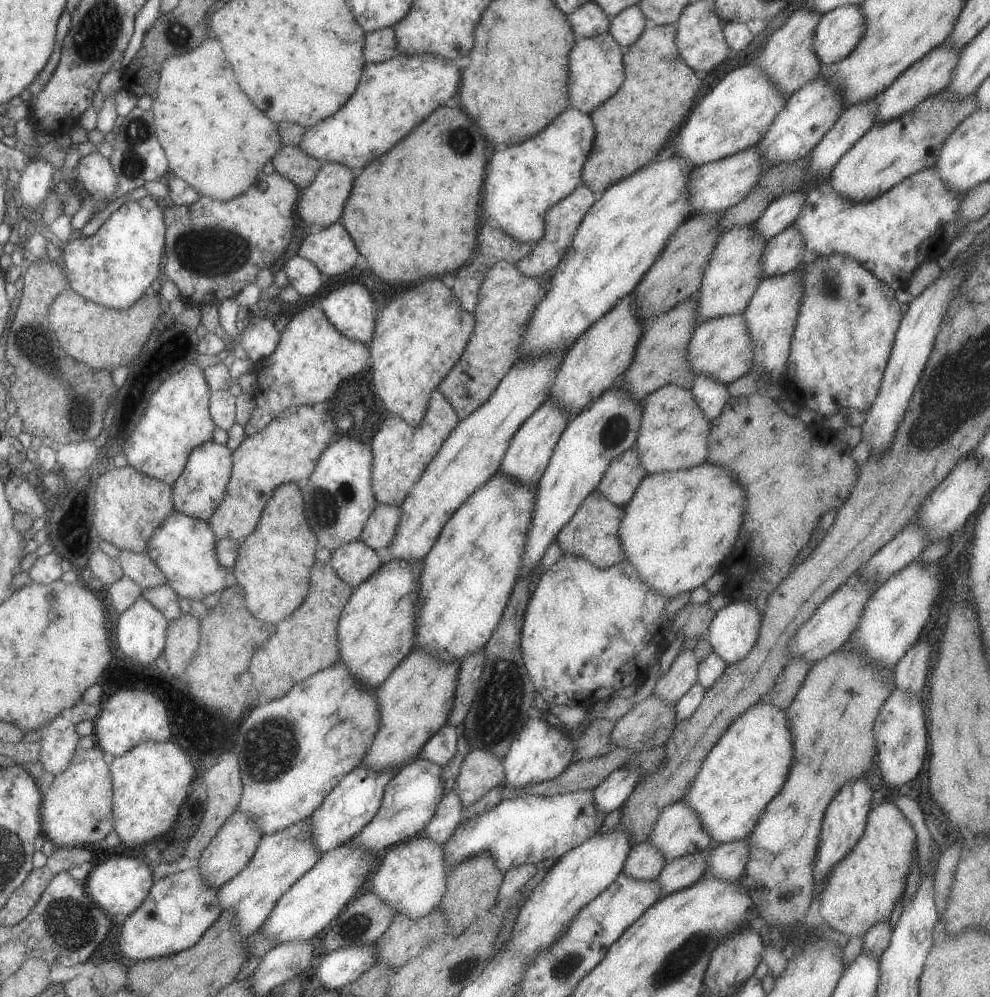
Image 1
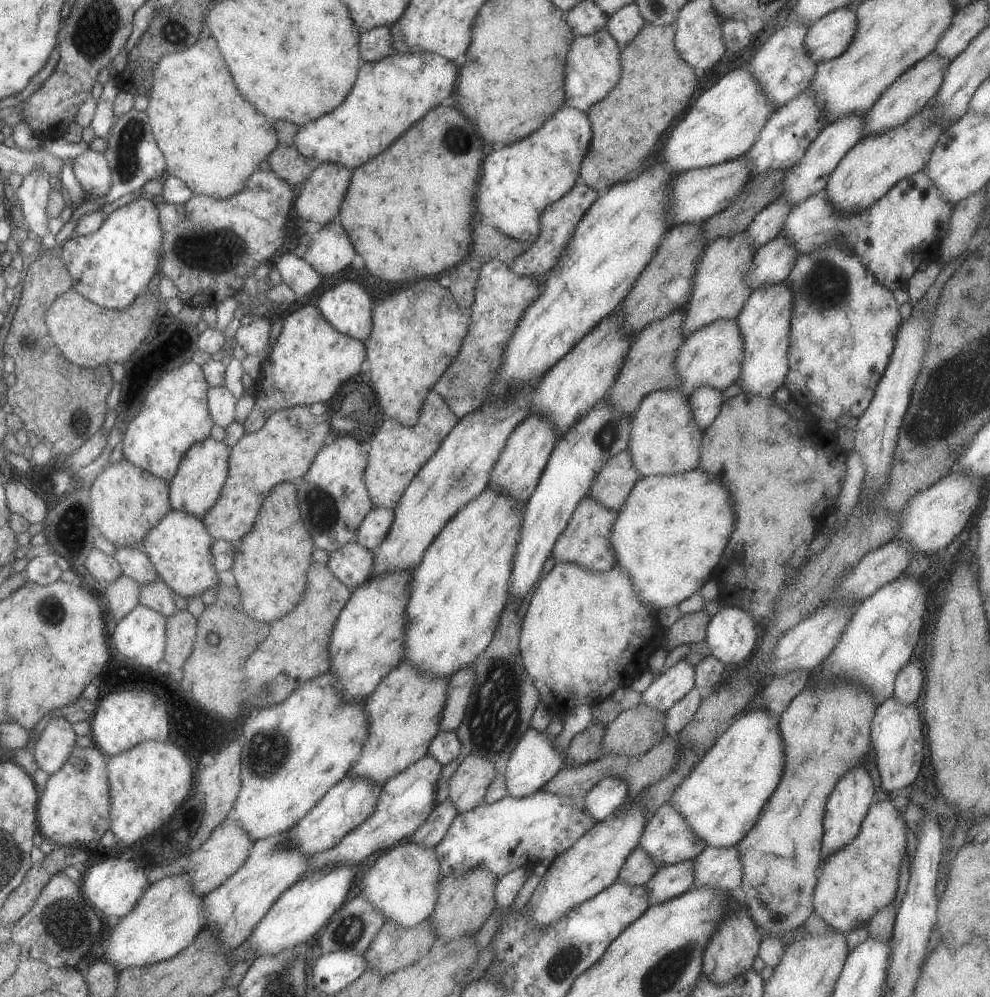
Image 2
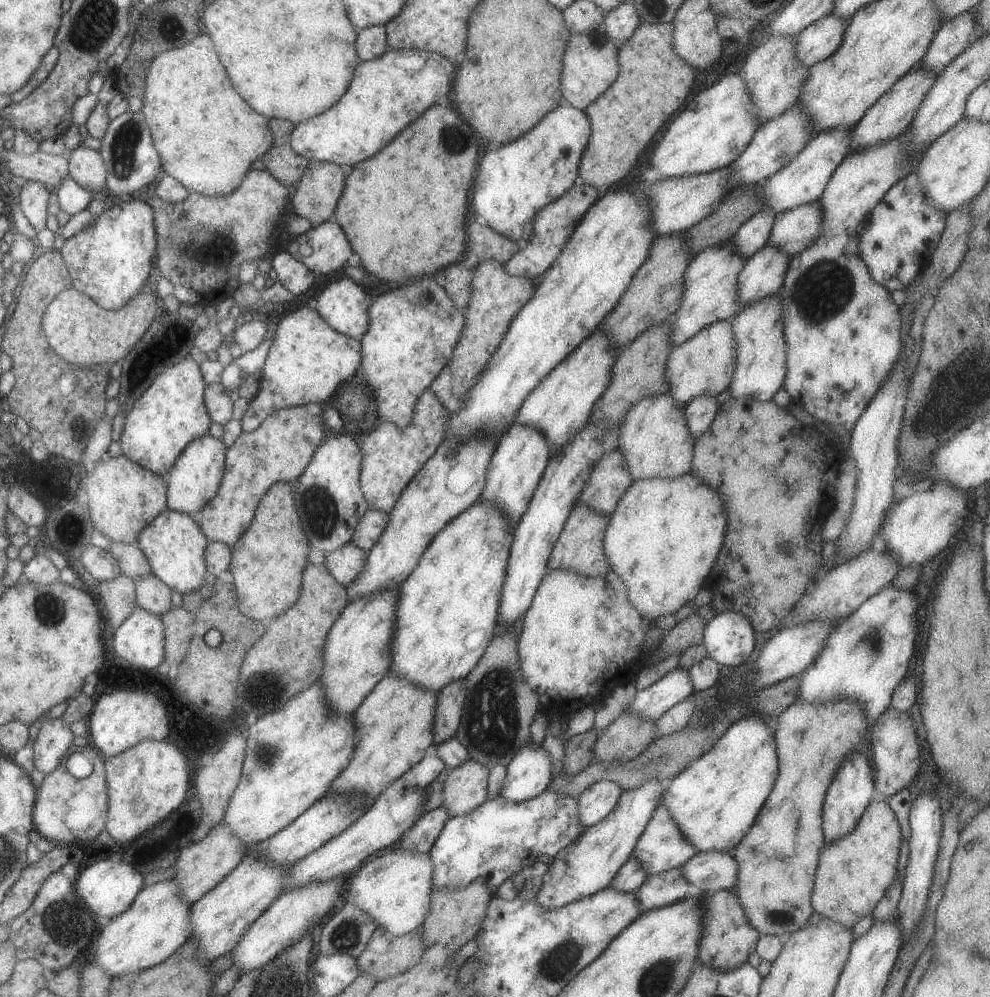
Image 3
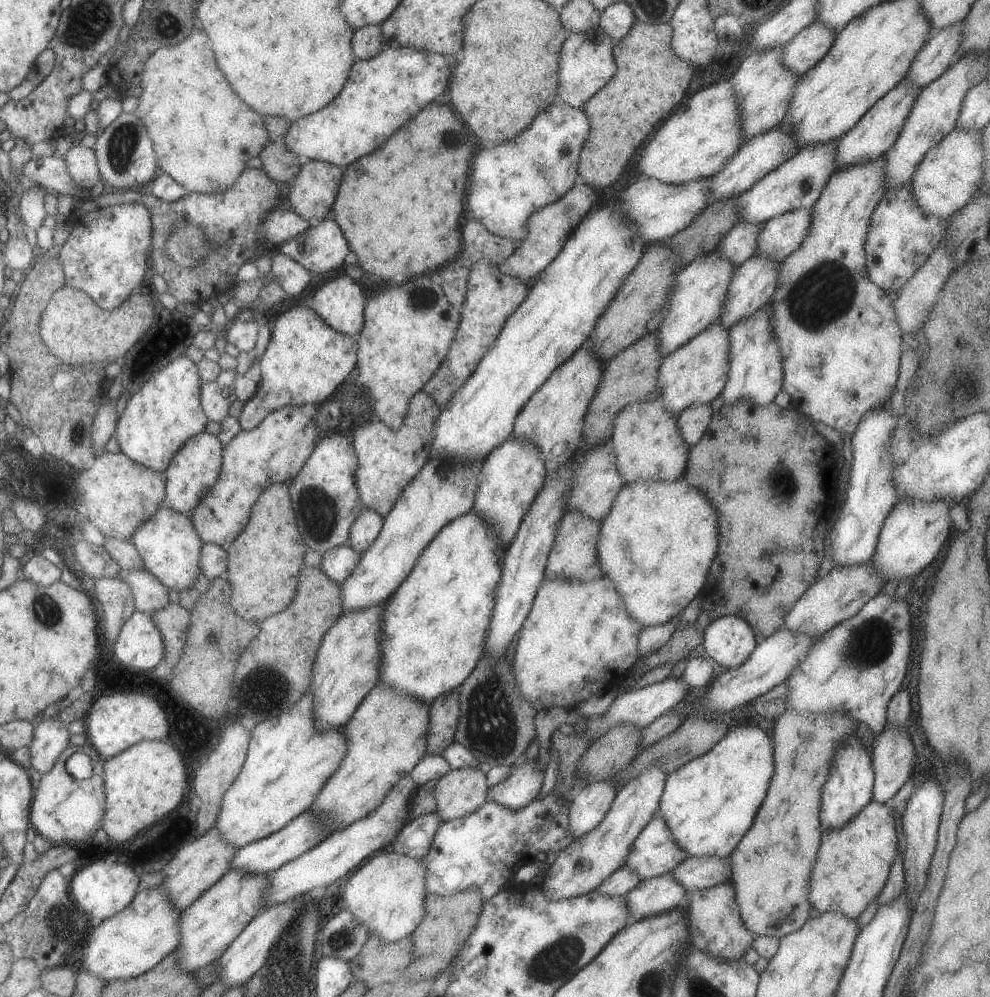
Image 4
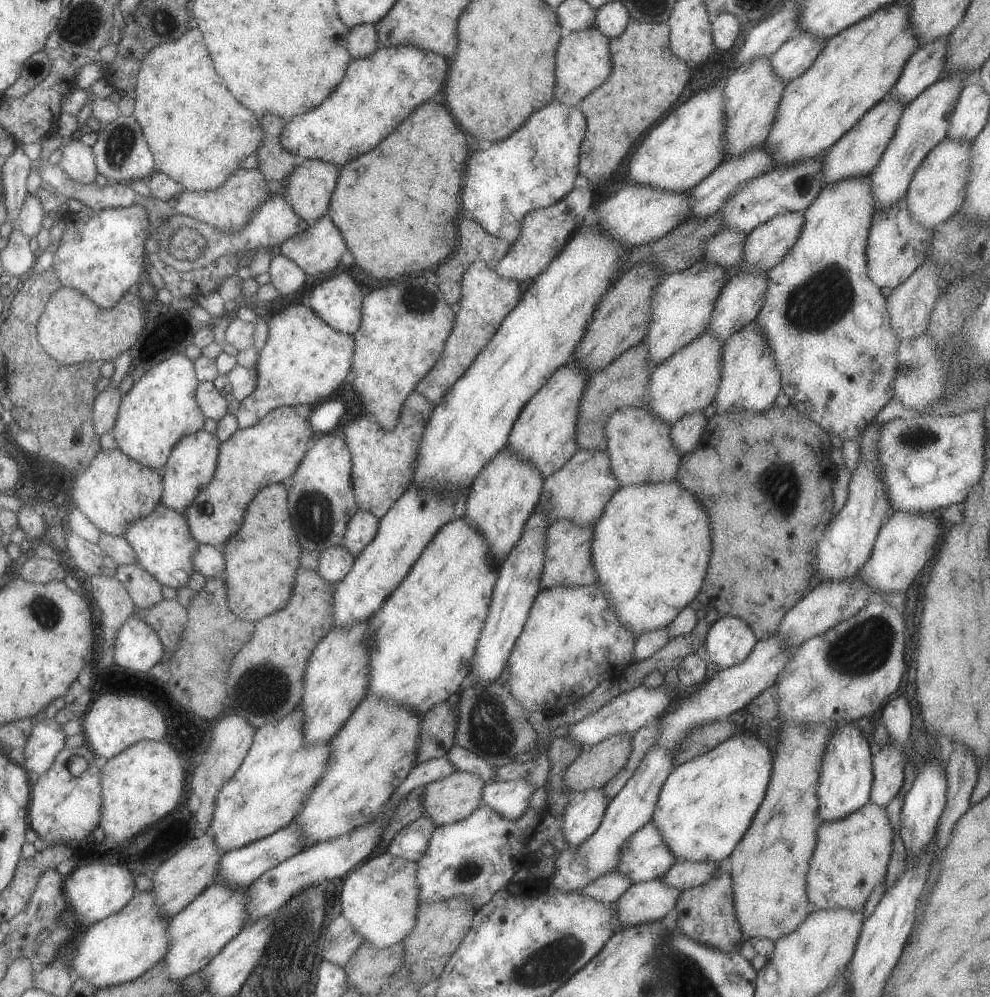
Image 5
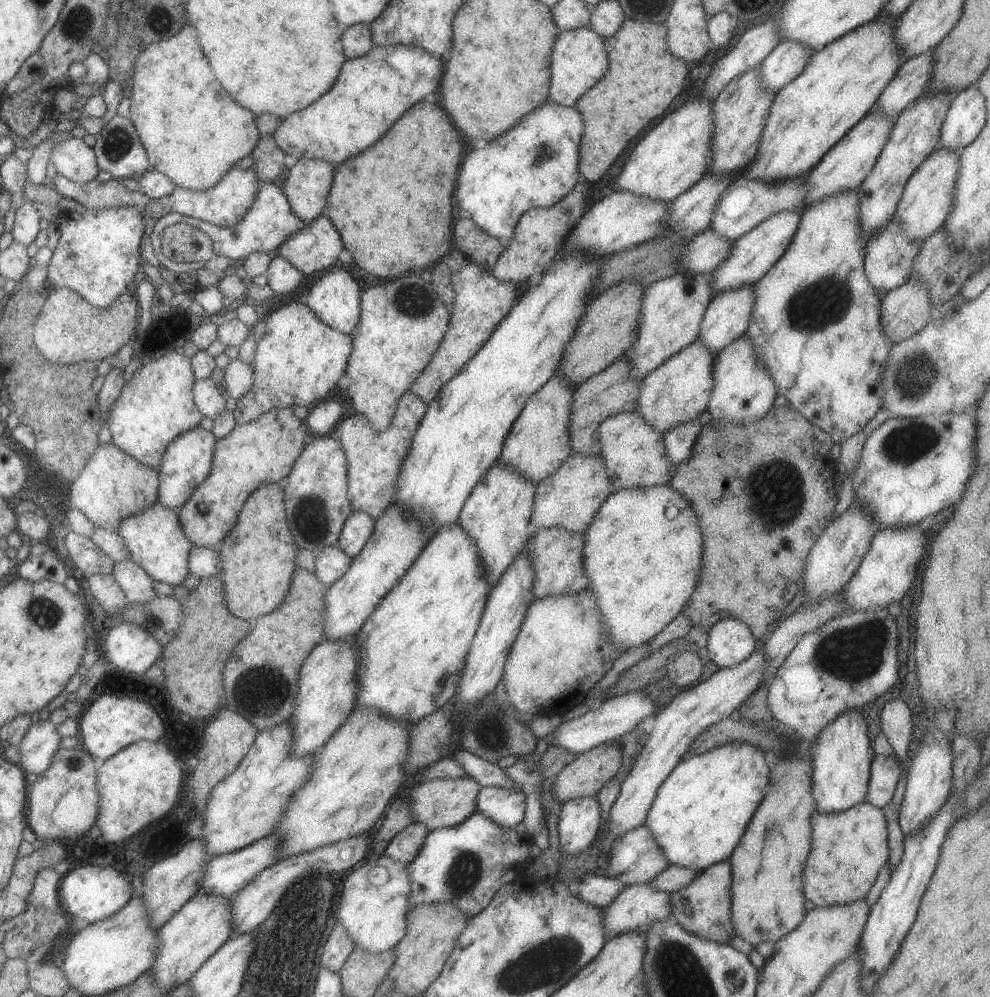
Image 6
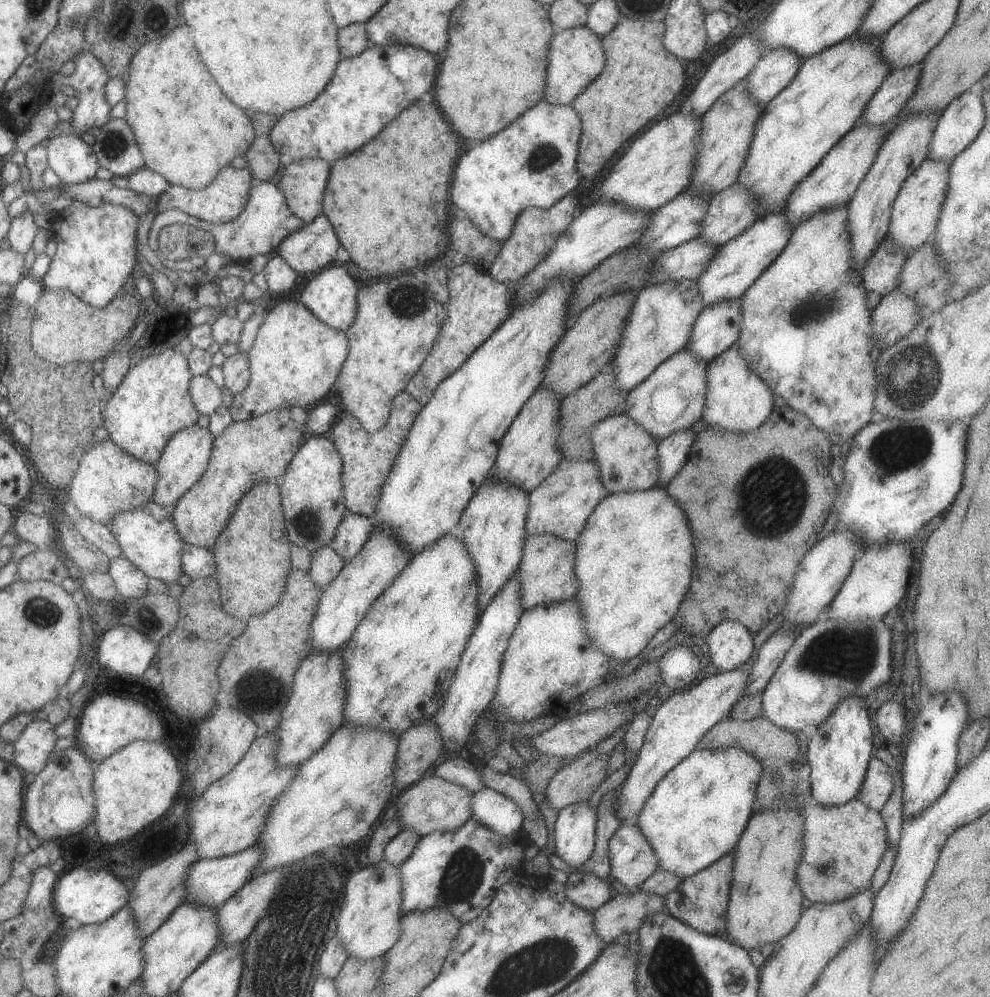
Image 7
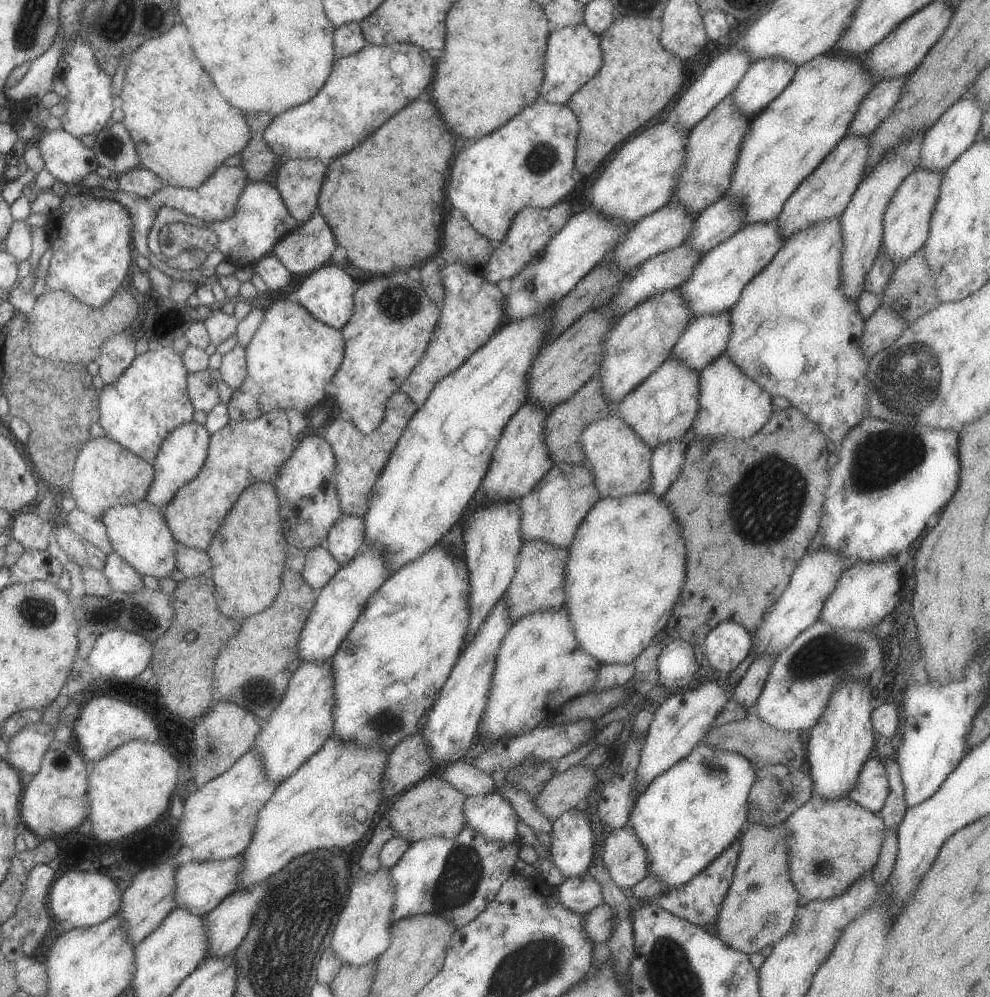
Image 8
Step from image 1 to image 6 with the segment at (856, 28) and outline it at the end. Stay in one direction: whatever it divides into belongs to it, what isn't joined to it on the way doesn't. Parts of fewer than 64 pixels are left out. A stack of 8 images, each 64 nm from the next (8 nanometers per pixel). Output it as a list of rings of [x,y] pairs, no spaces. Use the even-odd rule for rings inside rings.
[[[781,40],[759,62],[759,80],[765,90],[773,90],[776,93],[790,80],[797,78],[813,53],[813,50],[805,48],[799,42]]]

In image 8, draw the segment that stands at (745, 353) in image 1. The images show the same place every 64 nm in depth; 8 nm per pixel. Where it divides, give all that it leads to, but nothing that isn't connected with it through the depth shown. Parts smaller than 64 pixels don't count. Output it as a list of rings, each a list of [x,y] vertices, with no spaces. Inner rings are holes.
[[[668,357],[655,372],[651,372],[641,384],[623,397],[615,411],[625,424],[629,424],[629,428],[633,428],[635,436],[652,451],[659,444],[665,444],[673,438],[682,438],[690,429],[699,410],[697,376],[697,370],[687,368],[681,360]]]

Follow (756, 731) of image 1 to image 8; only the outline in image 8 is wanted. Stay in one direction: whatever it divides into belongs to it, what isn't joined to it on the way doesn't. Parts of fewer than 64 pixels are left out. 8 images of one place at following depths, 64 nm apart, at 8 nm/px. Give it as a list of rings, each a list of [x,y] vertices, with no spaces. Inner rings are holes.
[[[699,742],[683,760],[678,760],[677,764],[662,772],[661,776],[657,776],[642,790],[634,800],[628,825],[633,828],[647,854],[647,876],[661,880],[667,890],[677,888],[711,864],[722,850],[729,848],[740,837],[746,825],[747,798],[755,782],[755,769],[745,756],[737,752],[709,748]]]

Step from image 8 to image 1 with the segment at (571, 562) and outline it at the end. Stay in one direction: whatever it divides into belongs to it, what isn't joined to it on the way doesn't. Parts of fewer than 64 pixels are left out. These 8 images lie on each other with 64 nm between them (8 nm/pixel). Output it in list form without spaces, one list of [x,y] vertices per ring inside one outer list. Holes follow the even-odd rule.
[[[711,462],[687,470],[649,474],[625,506],[617,540],[639,580],[663,598],[675,598],[704,585],[729,556],[737,530],[741,532],[743,508],[743,492],[735,476]]]

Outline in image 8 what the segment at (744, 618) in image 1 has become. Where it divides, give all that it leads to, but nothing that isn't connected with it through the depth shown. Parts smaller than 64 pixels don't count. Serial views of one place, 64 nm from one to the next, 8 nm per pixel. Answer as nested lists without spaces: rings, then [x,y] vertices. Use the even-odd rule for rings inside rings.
[[[735,622],[717,623],[701,642],[709,666],[728,674],[751,652],[752,634]]]

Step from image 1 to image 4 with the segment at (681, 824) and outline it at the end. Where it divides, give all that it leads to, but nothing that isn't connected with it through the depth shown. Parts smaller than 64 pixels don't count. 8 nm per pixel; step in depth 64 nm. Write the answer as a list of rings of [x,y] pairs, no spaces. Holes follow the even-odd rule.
[[[658,813],[637,834],[625,864],[639,874],[641,880],[670,872],[689,857],[671,838],[665,822]]]

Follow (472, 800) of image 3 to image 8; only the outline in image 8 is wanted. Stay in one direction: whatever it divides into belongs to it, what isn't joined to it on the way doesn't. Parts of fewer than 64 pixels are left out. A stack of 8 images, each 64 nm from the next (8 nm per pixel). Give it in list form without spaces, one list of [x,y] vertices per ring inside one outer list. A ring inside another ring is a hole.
[[[428,776],[409,787],[405,794],[401,794],[391,808],[387,810],[387,822],[393,830],[393,837],[399,836],[409,843],[429,838],[429,836],[445,836],[453,838],[465,826],[463,803],[465,796],[451,786],[446,780],[437,776]]]

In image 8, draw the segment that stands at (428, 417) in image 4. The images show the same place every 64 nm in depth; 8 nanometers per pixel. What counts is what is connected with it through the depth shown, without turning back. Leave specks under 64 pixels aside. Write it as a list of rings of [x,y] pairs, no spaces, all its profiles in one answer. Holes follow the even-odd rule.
[[[399,390],[389,396],[389,400],[385,402],[385,416],[373,432],[369,434],[359,432],[351,420],[336,416],[331,418],[325,428],[318,433],[325,442],[329,443],[335,456],[335,488],[337,488],[337,498],[343,515],[365,516],[369,508],[371,488],[377,476],[381,474],[381,470],[385,468],[389,454],[393,452],[399,436],[414,412],[417,412],[417,406]]]

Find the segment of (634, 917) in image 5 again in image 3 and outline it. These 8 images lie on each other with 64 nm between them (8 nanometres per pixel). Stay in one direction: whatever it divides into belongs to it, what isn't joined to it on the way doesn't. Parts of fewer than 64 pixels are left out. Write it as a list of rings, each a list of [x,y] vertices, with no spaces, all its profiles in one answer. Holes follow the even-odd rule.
[[[677,866],[665,872],[647,875],[645,882],[634,892],[643,913],[653,908],[669,906],[686,897],[692,890],[689,882],[681,876],[681,866]]]

